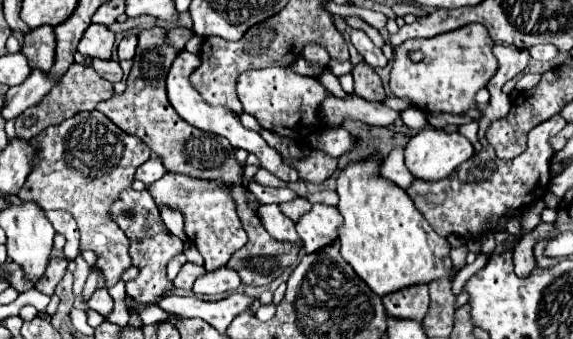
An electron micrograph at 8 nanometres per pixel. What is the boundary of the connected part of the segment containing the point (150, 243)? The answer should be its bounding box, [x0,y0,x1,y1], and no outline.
[111,189,183,303]

